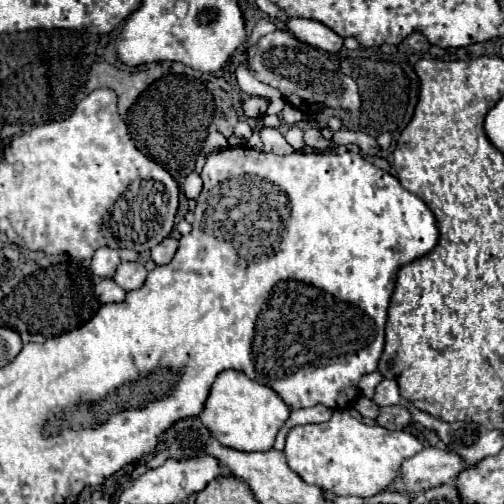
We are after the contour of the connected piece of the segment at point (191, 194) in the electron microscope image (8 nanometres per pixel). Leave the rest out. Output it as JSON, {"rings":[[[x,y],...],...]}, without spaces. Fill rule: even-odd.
{"rings":[[[192,172],[192,174],[186,178],[186,182],[184,182],[184,194],[186,194],[188,200],[196,200],[198,194],[200,194],[200,190],[202,190],[202,180],[200,180],[198,174]]]}

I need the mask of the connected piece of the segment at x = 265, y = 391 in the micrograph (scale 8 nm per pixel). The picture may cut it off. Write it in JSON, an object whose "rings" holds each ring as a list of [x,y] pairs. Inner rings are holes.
{"rings":[[[224,370],[212,384],[204,412],[200,414],[202,424],[220,440],[222,446],[244,450],[244,452],[266,452],[274,446],[276,434],[288,420],[290,408],[284,400],[268,386],[250,380],[244,372]]]}

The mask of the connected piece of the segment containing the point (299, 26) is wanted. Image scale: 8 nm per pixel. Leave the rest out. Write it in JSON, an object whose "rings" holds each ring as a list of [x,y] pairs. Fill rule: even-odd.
{"rings":[[[290,18],[286,22],[288,30],[302,42],[326,50],[326,52],[338,52],[342,48],[342,38],[332,32],[328,26],[316,22],[316,20],[306,20],[306,18]]]}

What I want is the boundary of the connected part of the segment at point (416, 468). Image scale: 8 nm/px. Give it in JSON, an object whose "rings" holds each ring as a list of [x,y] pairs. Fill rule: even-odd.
{"rings":[[[424,448],[422,452],[418,452],[416,456],[412,456],[410,460],[406,460],[402,464],[402,478],[398,478],[394,484],[392,484],[392,490],[396,492],[424,492],[428,488],[436,488],[440,484],[446,484],[446,482],[456,482],[458,474],[462,470],[466,470],[468,466],[464,464],[464,460],[460,456],[456,456],[454,452],[450,450],[442,450],[442,448]]]}

